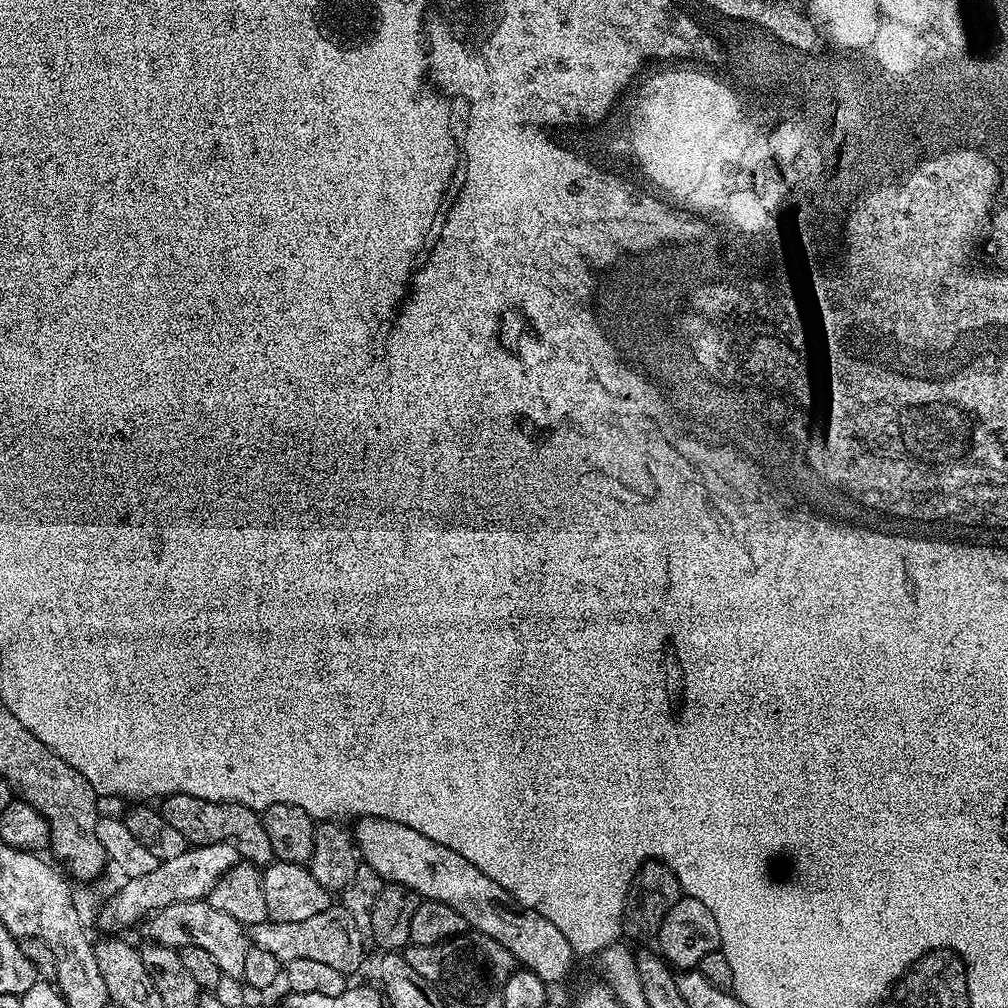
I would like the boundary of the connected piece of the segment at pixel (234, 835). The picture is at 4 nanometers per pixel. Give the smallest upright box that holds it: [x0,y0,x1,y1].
[158,794,274,866]

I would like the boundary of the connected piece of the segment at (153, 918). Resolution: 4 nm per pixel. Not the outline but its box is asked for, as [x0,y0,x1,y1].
[147,899,250,981]

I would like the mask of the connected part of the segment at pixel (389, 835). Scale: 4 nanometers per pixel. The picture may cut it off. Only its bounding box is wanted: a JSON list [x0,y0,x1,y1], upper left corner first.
[354,816,574,982]

